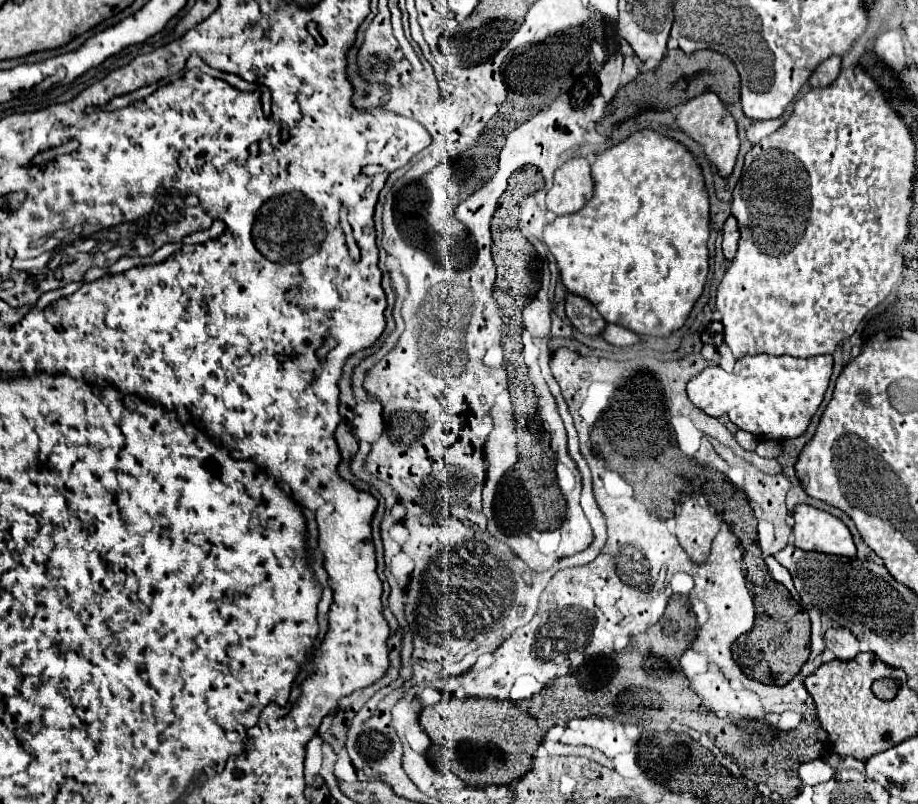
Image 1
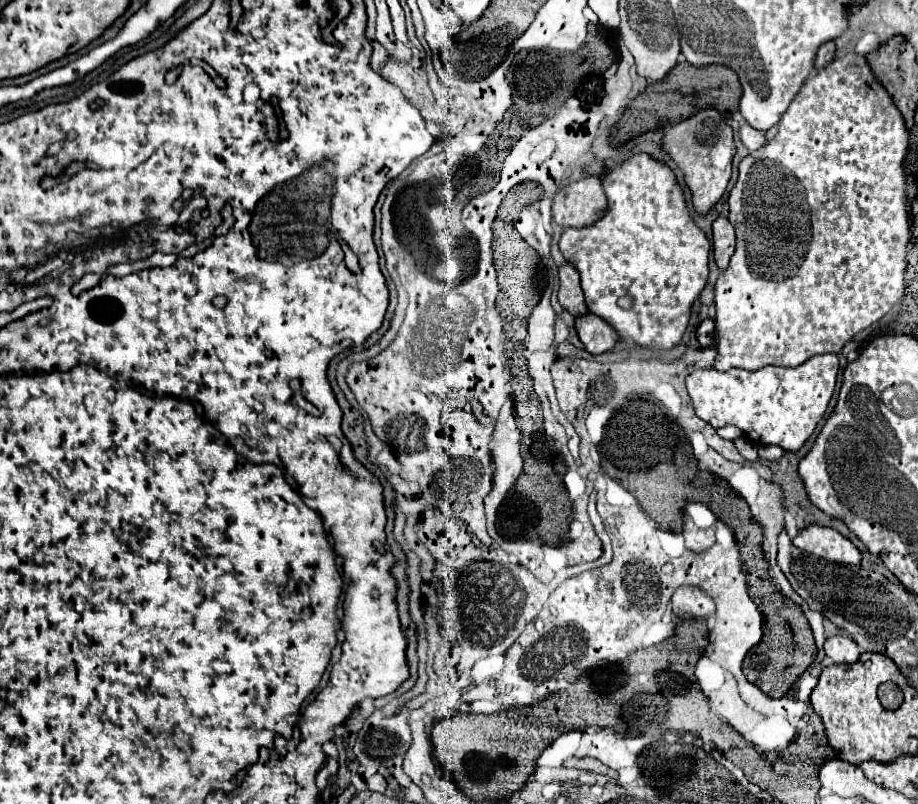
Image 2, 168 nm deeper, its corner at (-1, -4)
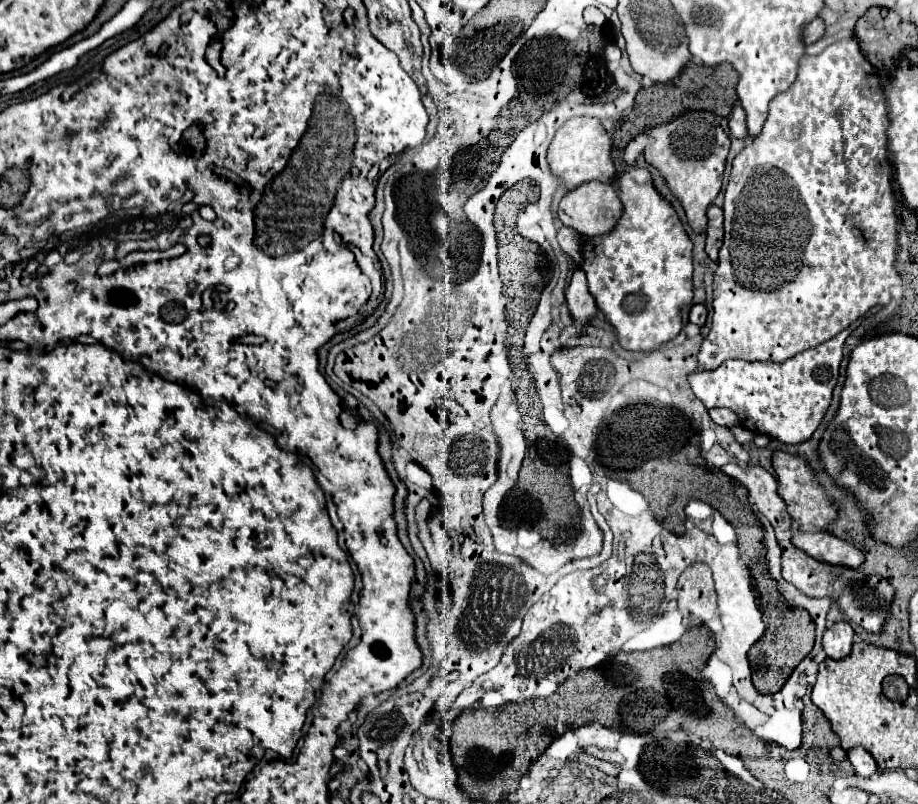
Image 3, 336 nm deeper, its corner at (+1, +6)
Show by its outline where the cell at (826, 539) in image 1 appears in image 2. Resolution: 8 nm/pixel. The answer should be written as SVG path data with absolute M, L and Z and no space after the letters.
M808 525L806 529L798 531L798 535L794 537L794 545L802 551L836 563L858 565L862 559L860 551L850 543L850 539L840 535L836 529L822 525Z

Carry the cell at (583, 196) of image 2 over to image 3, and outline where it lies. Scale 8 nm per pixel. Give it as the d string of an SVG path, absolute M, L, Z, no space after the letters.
M590 181L590 183L580 185L578 189L566 193L566 197L560 201L558 217L564 225L576 229L584 237L606 235L616 227L616 223L622 217L622 201L612 185L600 183L600 181Z

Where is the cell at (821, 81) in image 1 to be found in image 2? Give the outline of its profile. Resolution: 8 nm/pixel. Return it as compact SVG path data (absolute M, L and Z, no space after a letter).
M830 41L830 43L824 43L816 55L816 69L824 69L828 67L832 61L836 59L836 45Z

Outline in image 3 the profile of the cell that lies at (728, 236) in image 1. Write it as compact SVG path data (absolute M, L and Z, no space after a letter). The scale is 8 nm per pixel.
M712 205L706 213L708 217L708 231L706 231L706 253L712 261L718 261L718 249L722 247L724 237L724 215L722 209Z

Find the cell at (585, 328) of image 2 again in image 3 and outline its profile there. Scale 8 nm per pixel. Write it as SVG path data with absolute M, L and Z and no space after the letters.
M576 269L572 273L570 285L566 289L566 301L572 313L572 319L580 325L590 323L590 319L596 315L596 305L594 305L594 299L590 297L586 275L582 269Z

